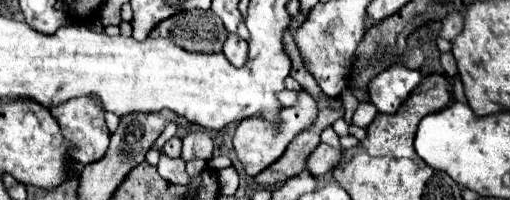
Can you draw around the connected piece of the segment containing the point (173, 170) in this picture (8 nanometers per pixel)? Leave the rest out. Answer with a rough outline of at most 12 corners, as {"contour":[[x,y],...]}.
{"contour":[[162,148],[160,176],[172,184],[188,184],[182,158],[168,158]]}

